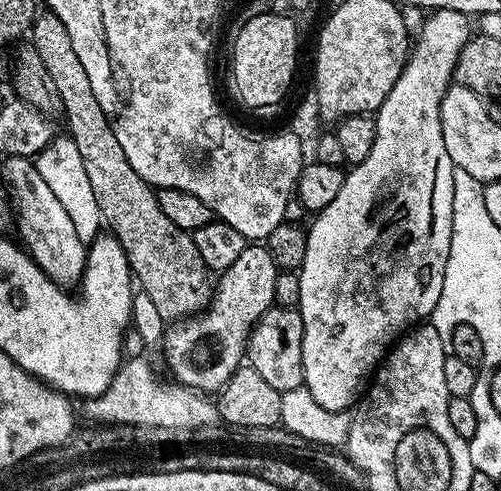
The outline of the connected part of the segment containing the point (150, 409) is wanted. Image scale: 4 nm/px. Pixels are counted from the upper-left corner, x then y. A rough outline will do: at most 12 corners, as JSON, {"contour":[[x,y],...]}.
{"contour":[[127,357],[100,396],[81,403],[94,424],[202,430],[218,403],[161,382]]}

